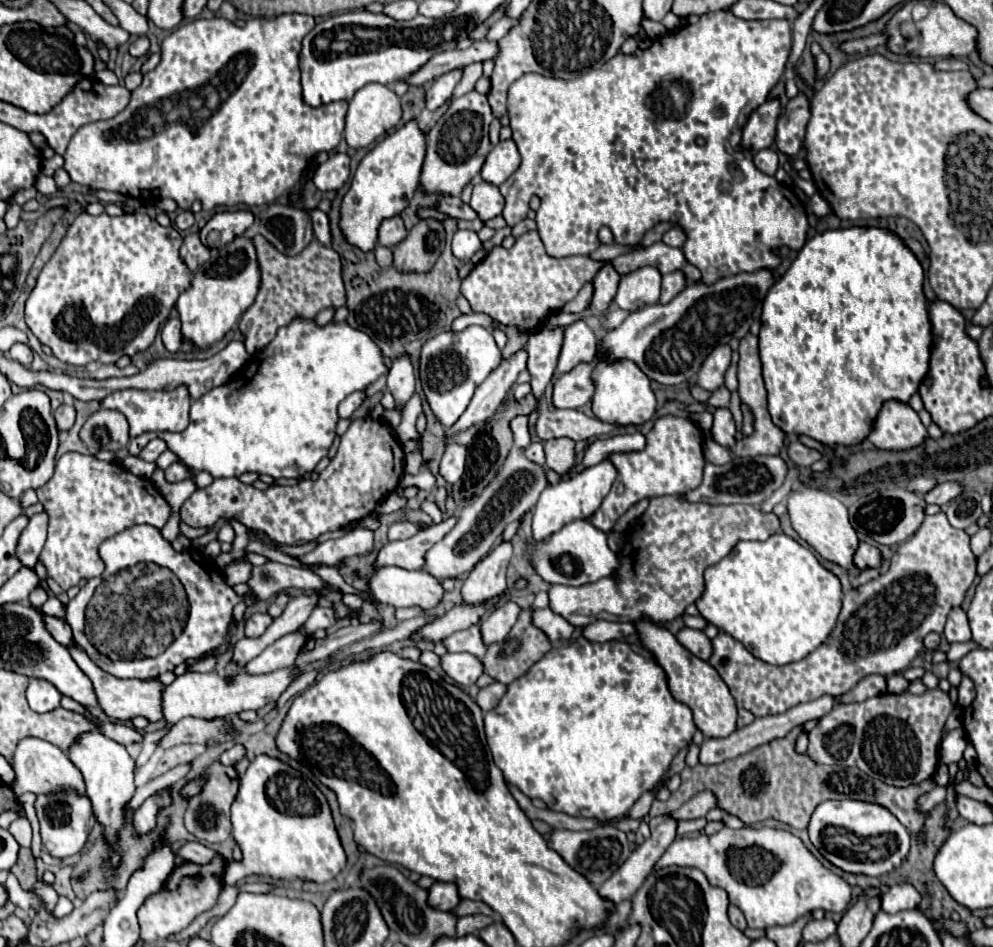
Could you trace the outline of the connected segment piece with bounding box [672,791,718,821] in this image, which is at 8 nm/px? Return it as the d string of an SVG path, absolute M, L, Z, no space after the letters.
M700 791L672 815L676 815L676 819L680 819L680 821L698 819L698 817L704 817L712 807L716 807L716 803L718 803L718 799L716 799L714 791Z

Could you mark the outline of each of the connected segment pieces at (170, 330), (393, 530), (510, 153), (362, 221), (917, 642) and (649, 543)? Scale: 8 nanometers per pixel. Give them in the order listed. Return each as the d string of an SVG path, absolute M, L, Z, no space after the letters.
M170 317L164 327L162 327L162 341L166 345L168 351L176 353L176 351L194 351L192 343L184 341L184 337L180 335L180 319L178 317Z
M394 523L390 529L388 529L388 539L390 541L398 541L398 539L408 539L408 537L412 537L414 533L418 531L418 527L416 525L412 525L412 523Z
M514 139L500 141L486 157L482 167L482 179L492 185L502 185L520 165L520 153Z
M408 121L404 127L384 137L358 165L350 191L346 193L340 207L340 229L348 243L360 247L362 251L372 251L378 241L378 227L382 219L398 215L412 199L418 183L426 153L426 137L416 125Z
M940 511L932 517L926 517L920 529L916 531L916 535L912 535L912 539L904 541L896 549L896 553L892 555L890 569L884 573L884 577L872 579L844 595L844 605L834 631L830 633L826 643L822 643L816 651L812 651L804 659L796 663L780 665L780 667L764 663L762 659L756 659L740 641L736 641L732 635L722 631L712 641L714 653L708 663L718 671L724 683L730 687L730 693L736 699L736 705L752 711L756 717L784 713L798 703L806 703L822 695L842 695L842 693L848 693L866 675L876 673L876 675L890 677L894 673L902 673L904 669L908 669L908 665L924 649L922 639L930 631L936 631L936 633L944 631L948 611L952 607L962 605L964 593L972 585L974 577L976 577L976 557L970 551L970 537L966 535L966 531L952 527L946 515Z
M662 495L652 497L648 509L624 535L624 543L618 551L620 567L614 577L604 577L596 583L586 583L580 587L550 585L550 609L564 615L574 627L586 627L598 619L604 621L630 621L638 623L650 619L652 623L668 623L684 613L684 609L694 603L704 591L704 569L718 563L732 547L742 541L766 541L770 535L780 531L780 519L770 511L764 513L752 505L710 505L710 503L690 503L684 495Z

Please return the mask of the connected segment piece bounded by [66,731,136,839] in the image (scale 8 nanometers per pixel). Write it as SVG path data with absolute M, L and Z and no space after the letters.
M88 731L76 737L76 741L66 749L66 755L70 761L80 769L84 783L86 783L86 793L92 799L94 815L104 827L104 835L108 839L116 839L122 823L124 823L124 805L128 799L134 795L134 759L128 755L126 747L108 739L106 735L98 731Z

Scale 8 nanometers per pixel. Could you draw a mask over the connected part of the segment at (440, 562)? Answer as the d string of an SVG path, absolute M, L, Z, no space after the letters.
M516 417L510 423L512 433L514 433L514 447L496 475L496 479L482 491L480 499L464 511L460 511L460 519L456 527L440 541L436 543L428 553L426 553L426 571L434 575L436 579L444 577L458 577L462 573L470 573L474 565L484 559L492 547L500 541L500 535L504 527L518 517L522 517L526 511L534 509L540 493L548 487L546 479L546 465L538 465L534 461L528 461L524 457L524 449L530 445L530 433L528 433L528 417Z

